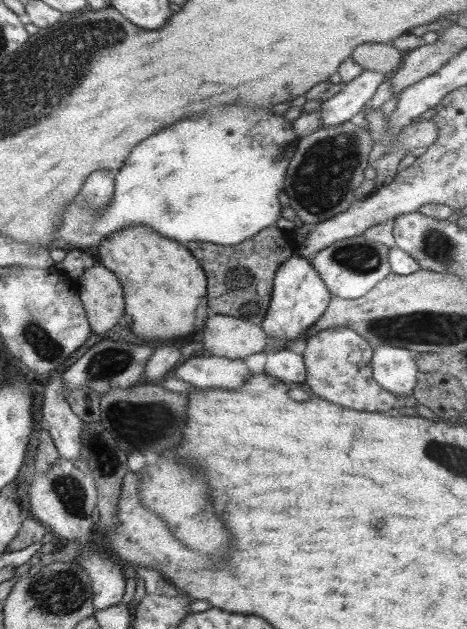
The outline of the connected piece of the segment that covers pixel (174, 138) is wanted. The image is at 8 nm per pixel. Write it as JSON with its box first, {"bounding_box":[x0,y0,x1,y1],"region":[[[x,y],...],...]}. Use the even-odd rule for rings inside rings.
{"bounding_box":[57,106,299,250],"region":[[[226,106],[214,108],[206,116],[196,116],[194,120],[180,120],[132,149],[122,168],[116,171],[115,191],[105,207],[94,212],[85,207],[78,197],[72,199],[61,212],[57,232],[73,248],[81,250],[98,247],[101,240],[110,234],[139,224],[180,244],[202,241],[215,245],[237,245],[261,230],[276,225],[282,210],[278,194],[284,188],[287,166],[296,150],[296,140],[299,138],[294,133],[292,123],[285,120],[284,115],[274,115],[270,108],[248,112],[240,106]]]}

